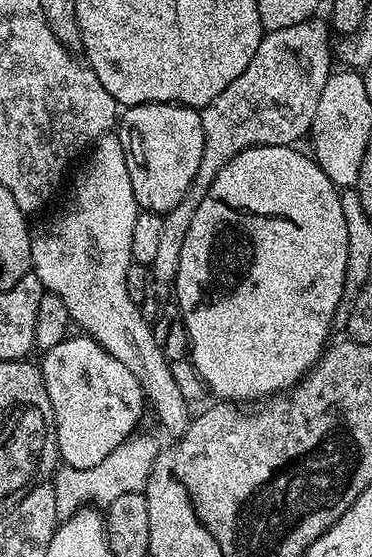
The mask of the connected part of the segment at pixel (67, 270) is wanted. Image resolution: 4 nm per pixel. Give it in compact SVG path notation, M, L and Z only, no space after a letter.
M109 132L99 139L91 147L90 153L87 155L88 167L80 174L80 179L72 186L72 195L68 198L68 203L64 206L64 211L53 220L48 226L48 231L45 234L36 234L32 240L32 265L31 269L38 276L38 280L44 285L45 291L49 294L56 294L62 300L62 304L66 304L68 309L68 317L73 323L76 322L81 326L83 333L87 337L93 338L106 352L110 352L110 356L114 356L114 360L118 360L118 364L122 364L132 374L132 377L136 379L141 390L144 391L147 399L156 405L156 414L160 417L160 422L164 426L177 426L177 428L183 427L185 423L189 421L190 413L188 414L188 406L184 403L184 394L180 391L180 386L176 383L176 378L172 375L173 367L170 365L167 358L164 357L164 351L161 343L152 335L153 327L143 318L143 312L141 307L132 299L130 292L126 288L126 272L130 268L132 261L132 253L130 252L130 236L134 233L134 220L138 213L138 207L136 205L136 197L134 196L134 188L130 184L130 172L126 168L126 156L124 155L124 149L120 143L119 137L115 133Z

